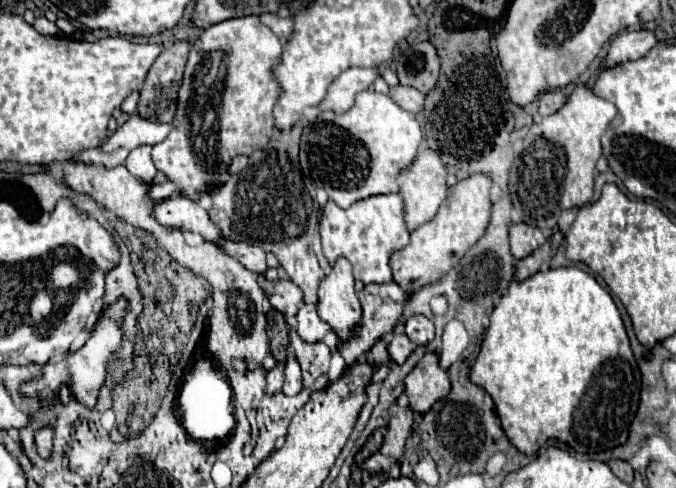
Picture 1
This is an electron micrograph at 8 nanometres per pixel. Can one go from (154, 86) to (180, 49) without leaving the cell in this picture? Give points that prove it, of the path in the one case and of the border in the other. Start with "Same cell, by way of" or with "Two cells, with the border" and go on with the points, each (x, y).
Same cell, by way of (155, 79), (160, 64)

